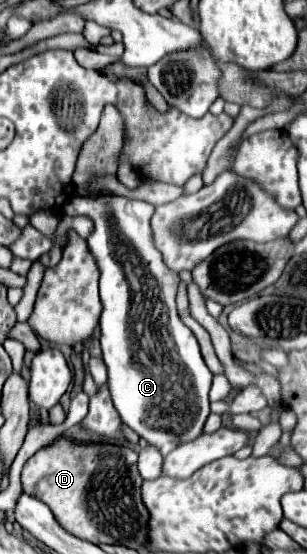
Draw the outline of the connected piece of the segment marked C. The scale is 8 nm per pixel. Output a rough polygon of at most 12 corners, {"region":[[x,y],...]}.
{"region":[[74,196],[100,268],[114,408],[168,456],[212,372],[178,316],[154,206]]}

